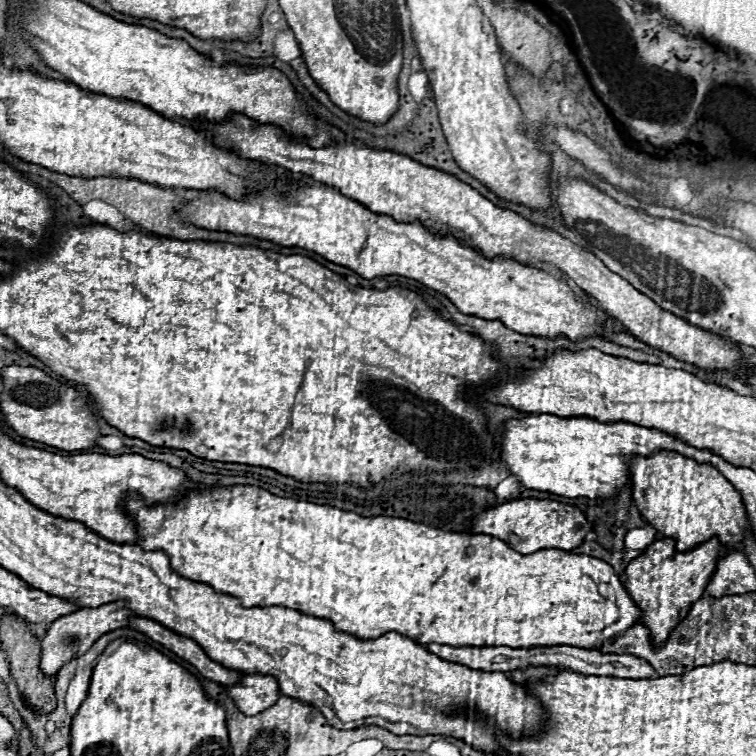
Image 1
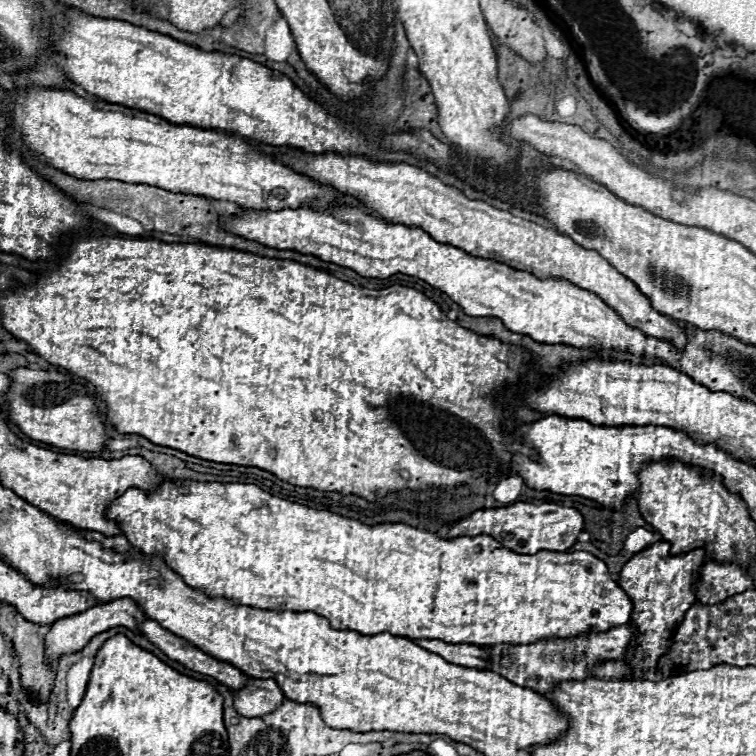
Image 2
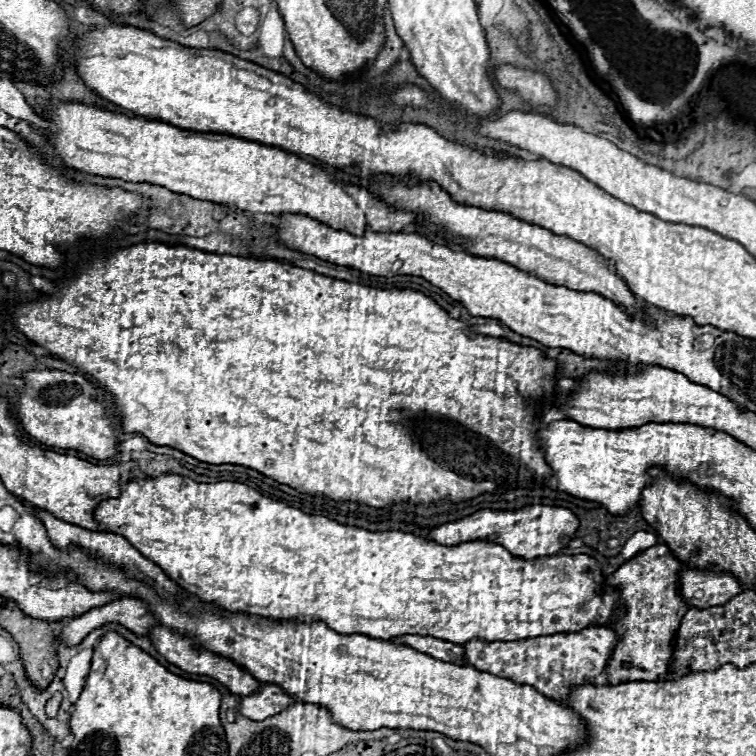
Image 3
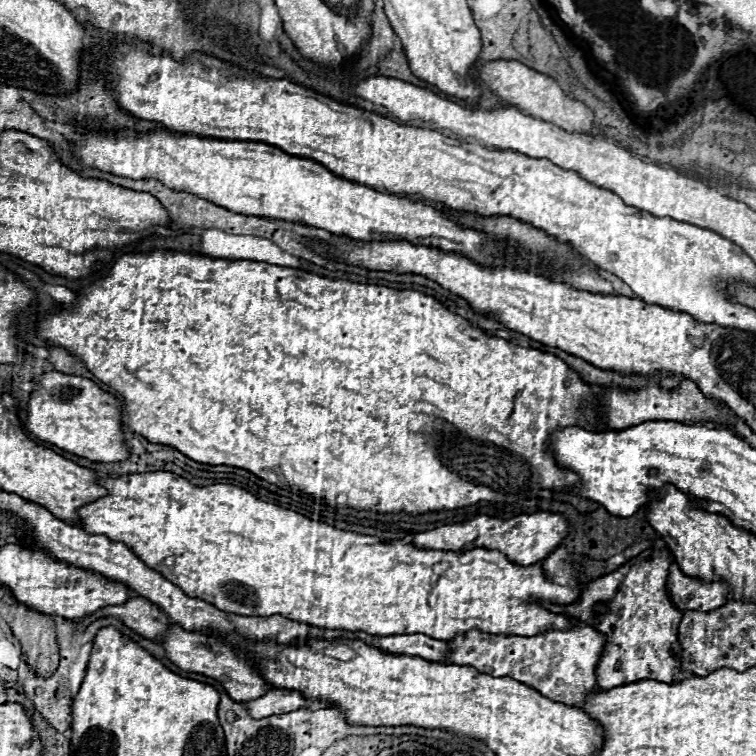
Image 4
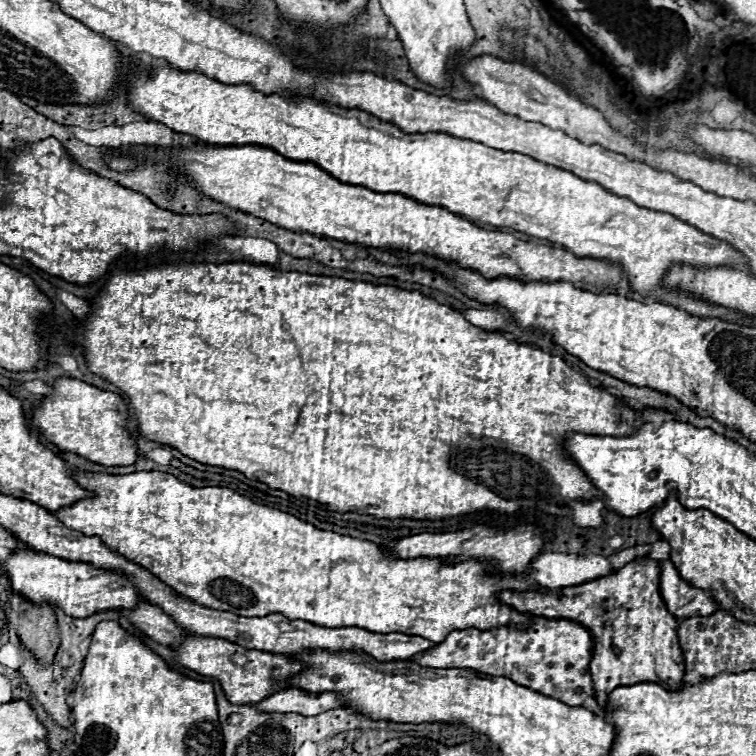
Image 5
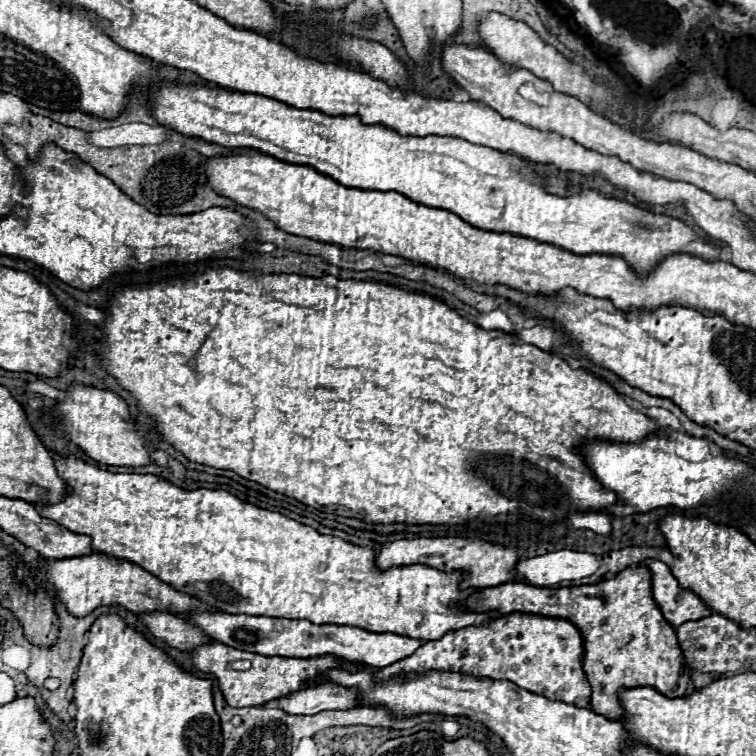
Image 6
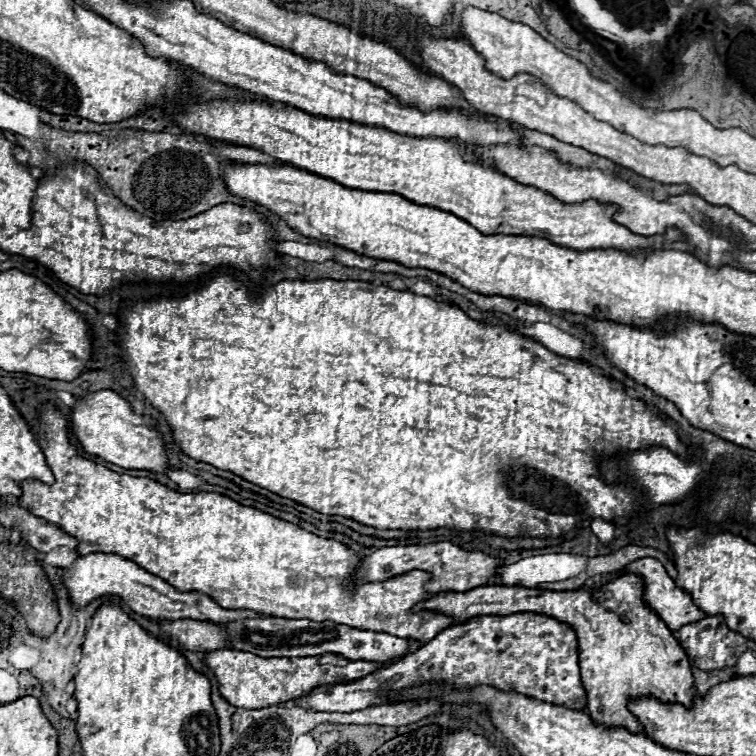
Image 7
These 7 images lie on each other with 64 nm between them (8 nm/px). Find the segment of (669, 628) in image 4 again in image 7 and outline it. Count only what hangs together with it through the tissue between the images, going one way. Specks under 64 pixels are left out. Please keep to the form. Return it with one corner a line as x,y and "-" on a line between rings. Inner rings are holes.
624,574
610,584
602,586
598,592
592,590
564,590
564,592
552,592
552,590
536,590
536,588
522,588
522,586
482,586
472,588
470,592
440,592
432,596
430,600
424,600
422,604
416,604
410,612
420,610
432,610
444,616
450,616
454,622
466,622
474,616
510,616
510,612
538,612
542,616
556,618
560,622
568,622
578,636
578,650
580,650
580,672
582,672
582,684
586,688
586,708
590,712
590,718
596,724
608,726
608,728
626,728
632,734
644,734
642,724
638,718
628,710
628,702
636,698
656,698
664,704
682,704
686,708
692,706
696,690
694,688
694,676
688,662
686,652
678,644
678,640
672,636
672,630
642,602
642,580
636,574

